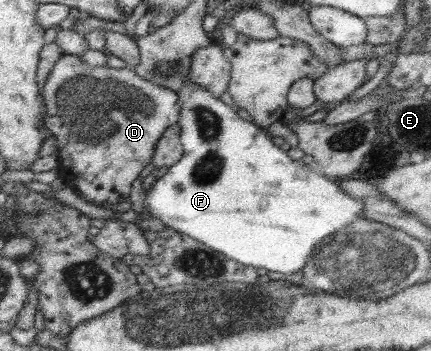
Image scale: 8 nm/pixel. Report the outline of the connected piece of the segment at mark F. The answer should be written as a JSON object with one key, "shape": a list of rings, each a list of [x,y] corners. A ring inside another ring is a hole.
{"shape":[[[189,79],[183,90],[178,125],[185,154],[146,193],[144,210],[153,218],[215,248],[231,260],[281,274],[302,271],[313,251],[330,242],[333,235],[346,229],[354,220],[363,219],[365,204],[343,191],[336,179],[323,175],[314,164],[305,165],[302,159],[293,160],[271,141],[271,135],[264,128],[241,117],[206,88]]]}

